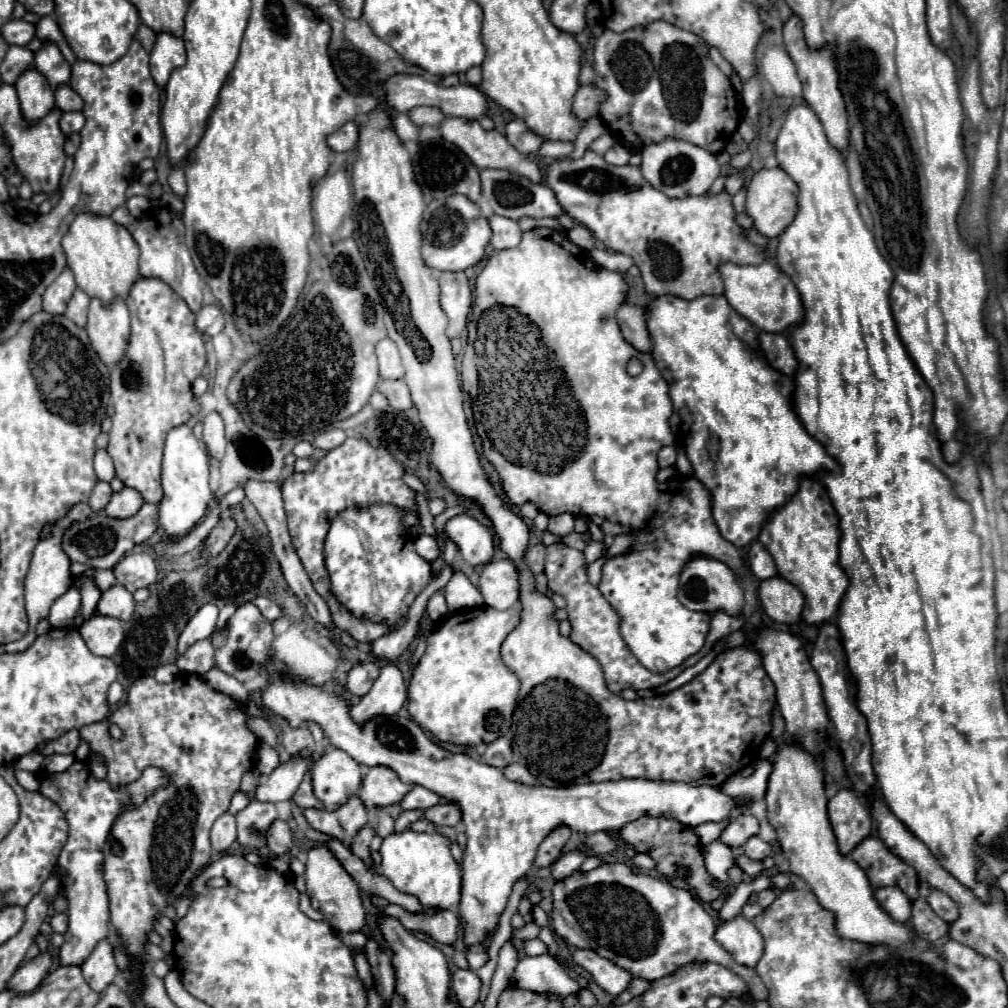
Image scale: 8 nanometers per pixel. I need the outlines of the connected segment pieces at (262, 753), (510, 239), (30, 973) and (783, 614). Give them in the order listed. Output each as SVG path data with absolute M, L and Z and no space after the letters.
M265 742L259 744L259 760L257 760L257 768L261 770L261 774L269 774L271 770L275 770L279 766L279 754L275 748L267 746Z
M497 214L489 216L489 226L493 230L493 236L491 236L491 246L495 250L503 250L503 248L513 248L517 246L519 242L519 236L521 236L521 230L517 226L515 220L511 218L501 218Z
M39 952L33 960L29 960L27 964L23 964L15 970L15 974L7 982L7 988L13 992L35 990L43 982L43 978L49 974L51 964L53 964L51 952Z
M781 576L761 580L759 600L765 614L781 624L797 622L803 610L803 594Z

